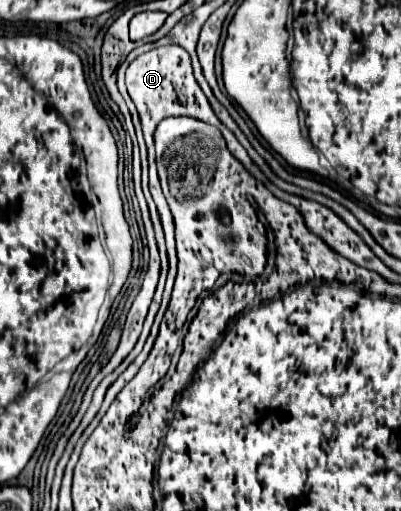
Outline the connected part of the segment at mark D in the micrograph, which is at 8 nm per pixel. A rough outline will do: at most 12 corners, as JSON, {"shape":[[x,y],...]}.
{"shape":[[182,46],[140,54],[126,88],[142,120],[148,160],[162,118],[192,116],[222,130],[228,150],[272,182],[218,120]]}

